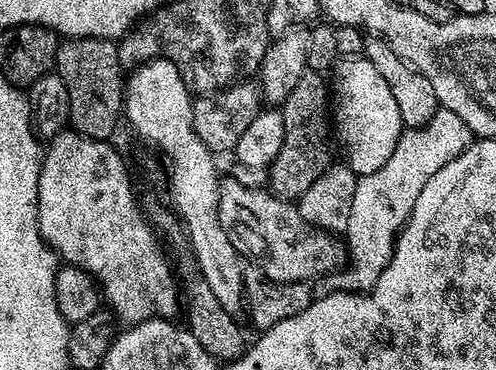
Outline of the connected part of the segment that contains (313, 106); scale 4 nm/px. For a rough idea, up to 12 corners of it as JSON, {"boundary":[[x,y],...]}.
{"boundary":[[306,71],[280,106],[269,191],[299,196],[335,159],[332,92]]}

